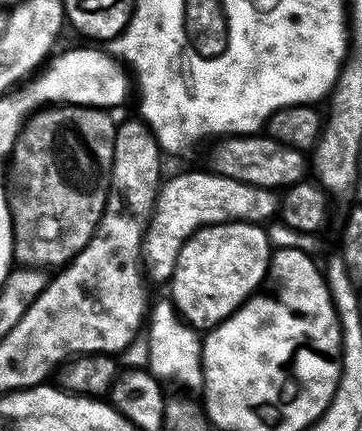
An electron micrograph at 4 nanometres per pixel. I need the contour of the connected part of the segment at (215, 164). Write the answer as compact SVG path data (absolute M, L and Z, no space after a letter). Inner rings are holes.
M224 137L216 145L217 147L209 153L206 164L211 174L230 177L234 181L242 181L252 187L269 189L289 189L305 182L306 155L303 151L283 147L281 143L267 137Z

